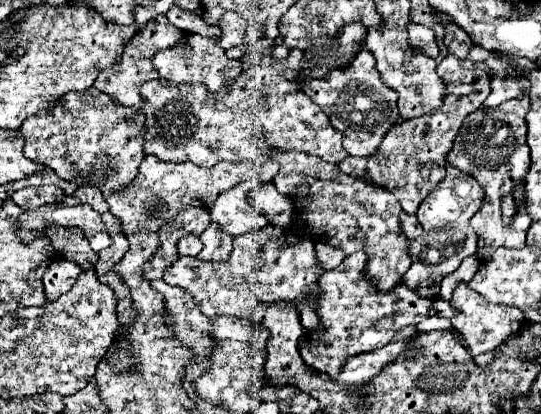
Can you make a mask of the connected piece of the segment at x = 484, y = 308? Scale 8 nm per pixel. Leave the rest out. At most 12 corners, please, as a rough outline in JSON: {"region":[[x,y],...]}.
{"region":[[467,283],[449,303],[451,323],[469,353],[493,351],[525,321],[517,307],[497,307]]}

